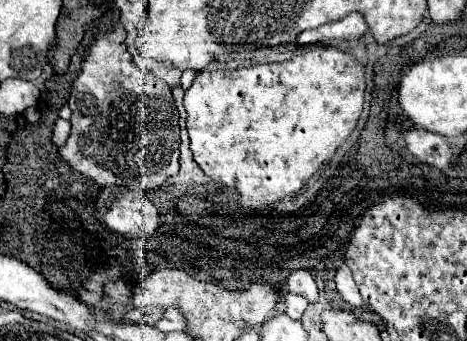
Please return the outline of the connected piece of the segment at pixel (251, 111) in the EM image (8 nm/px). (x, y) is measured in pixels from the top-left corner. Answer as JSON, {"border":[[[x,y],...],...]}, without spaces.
{"border":[[[314,45],[300,49],[304,49],[304,53],[298,53],[284,63],[236,71],[200,71],[184,93],[184,107],[188,113],[186,127],[194,161],[216,183],[238,189],[240,205],[246,209],[272,203],[276,201],[276,195],[286,197],[300,191],[354,131],[362,113],[366,65],[338,47]]]}

